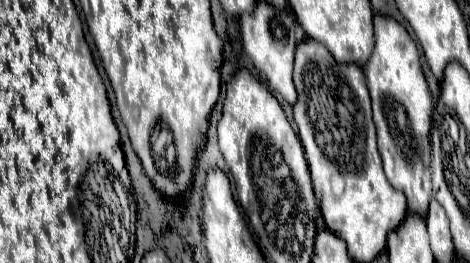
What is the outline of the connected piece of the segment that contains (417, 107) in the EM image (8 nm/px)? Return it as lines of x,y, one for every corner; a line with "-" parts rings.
374,16
374,52
366,64
366,80
372,98
374,124
378,132
378,150
388,182
408,198
408,212
426,216
432,194
430,182
430,128
432,98
420,66
416,42
408,30
390,16

